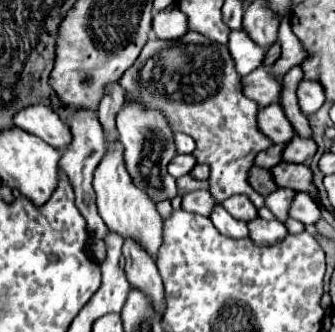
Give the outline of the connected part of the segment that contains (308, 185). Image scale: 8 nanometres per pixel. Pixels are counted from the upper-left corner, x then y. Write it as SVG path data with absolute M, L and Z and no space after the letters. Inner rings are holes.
M278 163L274 169L270 169L274 179L276 179L276 185L278 187L290 187L294 191L306 191L314 201L318 199L318 189L316 185L312 183L312 171L308 165L294 165L294 163Z

